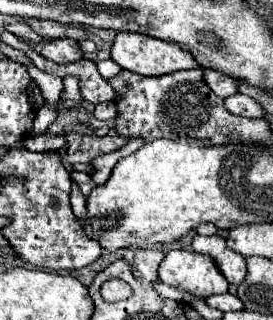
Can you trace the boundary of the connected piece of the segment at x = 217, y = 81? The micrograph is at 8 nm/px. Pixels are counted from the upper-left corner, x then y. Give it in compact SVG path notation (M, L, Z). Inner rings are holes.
M205 70L205 82L207 86L221 98L227 98L227 96L233 96L235 92L239 92L239 86L237 86L237 80L235 78L229 78L217 70Z

